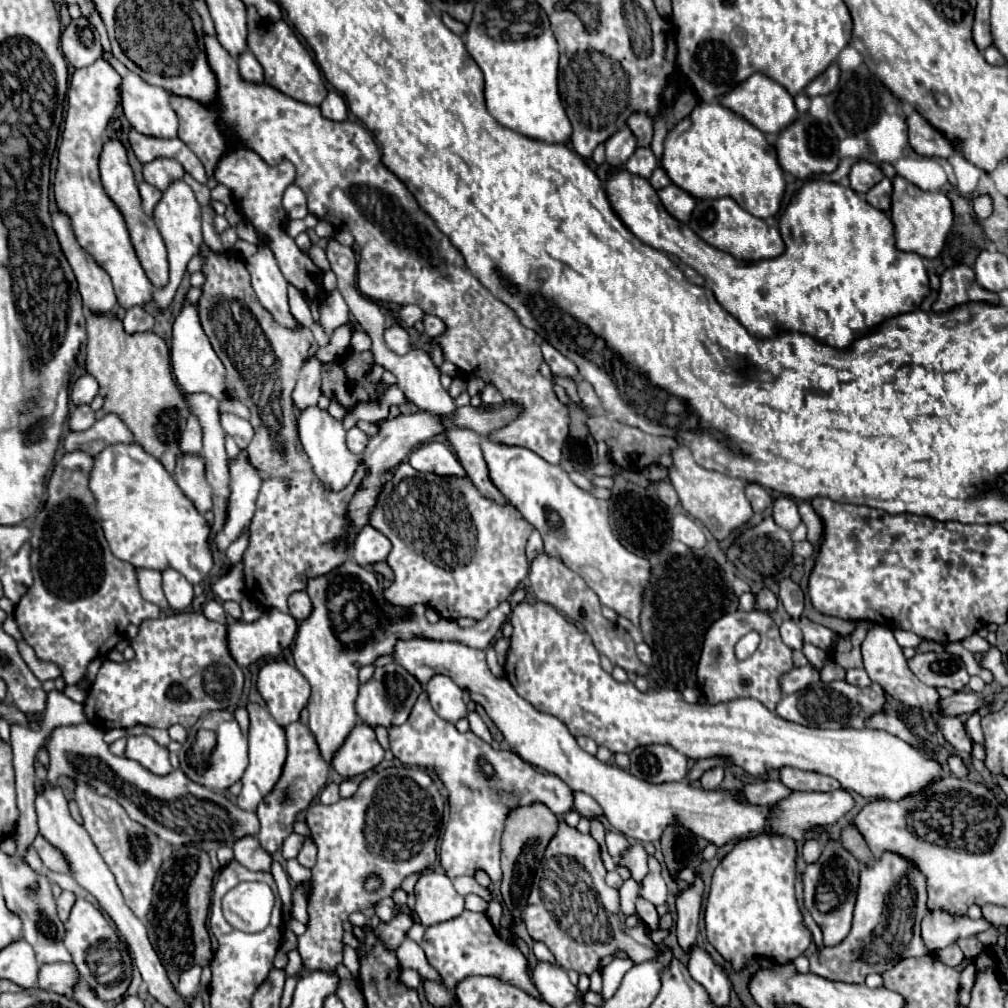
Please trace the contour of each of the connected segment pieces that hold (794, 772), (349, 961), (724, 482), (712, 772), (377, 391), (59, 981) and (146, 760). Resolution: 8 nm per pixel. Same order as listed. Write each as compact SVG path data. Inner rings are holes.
M781 767L779 781L791 791L835 791L841 787L833 777L793 767Z
M345 947L345 955L343 955L343 965L353 973L353 977L357 977L359 975L359 969L361 969L361 965L359 965L359 957L357 957L357 951L355 949L351 949L351 947Z
M683 445L671 451L671 459L673 459L673 465L669 467L669 479L679 495L683 509L691 517L699 519L715 535L715 539L725 539L735 527L741 527L743 523L749 521L749 517L753 515L753 509L745 497L745 491L743 491L745 483L741 479L733 479L697 465L691 451Z
M721 767L709 769L709 771L703 773L703 777L701 777L699 781L701 781L701 787L703 787L705 791L713 791L713 789L717 789L717 787L721 785L721 781L723 781L723 769L721 769Z
M349 351L347 357L323 363L321 393L331 401L337 401L345 409L353 409L359 403L367 401L381 401L389 385L383 381L373 383L371 367L373 367L371 351L363 353Z
M47 963L39 969L37 987L43 991L69 995L77 979L79 979L79 973L73 963Z
M149 735L127 737L125 757L141 763L145 769L149 769L155 775L167 775L167 773L171 773L169 751L165 747L157 745L155 739L151 739Z

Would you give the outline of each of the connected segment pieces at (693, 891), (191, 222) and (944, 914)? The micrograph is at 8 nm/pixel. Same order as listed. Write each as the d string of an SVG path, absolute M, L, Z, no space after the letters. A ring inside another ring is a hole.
M697 873L693 883L679 891L675 907L677 907L677 939L679 945L689 951L695 945L697 937L697 921L701 911L701 897L703 897L703 879Z
M175 181L171 183L171 187L163 193L161 201L155 207L153 213L153 221L167 245L167 253L169 253L169 283L165 287L159 287L153 291L153 303L145 305L145 309L149 313L157 313L167 309L167 305L171 303L183 275L187 273L187 263L189 259L199 251L199 247L203 245L203 235L201 235L201 205L195 199L191 187L185 181Z
M943 909L929 911L921 923L921 937L929 951L943 949L957 939L971 937L979 931L989 929L989 923L985 919L969 919L967 915L949 913Z

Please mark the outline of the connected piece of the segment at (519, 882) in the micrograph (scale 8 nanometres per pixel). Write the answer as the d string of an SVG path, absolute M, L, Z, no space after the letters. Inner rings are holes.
M541 803L513 809L507 817L505 833L503 833L503 841L501 841L501 849L503 849L501 897L503 897L505 913L511 917L511 921L509 921L509 925L499 925L497 933L509 945L515 945L515 927L517 927L517 923L521 923L521 915L523 915L523 909L527 907L527 897L531 893L535 869L537 869L539 859L543 857L543 851L545 851L549 839L553 837L555 829L557 829L557 817Z

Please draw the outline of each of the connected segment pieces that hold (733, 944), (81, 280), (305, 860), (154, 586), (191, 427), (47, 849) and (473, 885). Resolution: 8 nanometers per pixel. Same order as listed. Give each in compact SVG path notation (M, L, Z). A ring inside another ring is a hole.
M757 835L739 841L713 871L705 907L707 939L731 965L741 971L749 959L765 957L777 965L791 963L811 943L795 899L795 841L783 835Z
M63 211L51 213L53 229L61 243L61 249L77 277L79 293L83 297L85 311L105 313L115 307L115 293L109 275L97 265L97 261L77 243L71 227L71 219Z
M305 837L305 843L303 843L303 847L301 847L299 855L297 855L297 861L311 869L315 859L317 859L317 845L315 845L315 841L311 837Z
M135 569L135 573L137 573L137 583L139 583L141 597L145 601L155 603L161 609L165 609L167 599L165 599L165 595L161 599L161 573L159 571L149 571L149 569Z
M191 413L179 447L183 453L201 453L201 441L203 441L203 429L199 425L199 419Z
M41 835L35 837L33 847L35 847L35 851L39 853L39 857L41 857L41 861L43 861L43 865L45 865L47 869L51 869L51 871L61 871L61 873L69 873L69 867L67 867L67 863L65 863L65 857L63 857L53 845L45 843L45 839L41 839Z
M457 877L455 881L455 889L459 891L459 893L475 893L475 895L481 895L483 899L491 899L491 893L485 889L485 887L481 887L473 877Z

